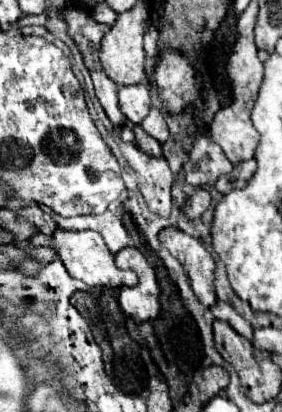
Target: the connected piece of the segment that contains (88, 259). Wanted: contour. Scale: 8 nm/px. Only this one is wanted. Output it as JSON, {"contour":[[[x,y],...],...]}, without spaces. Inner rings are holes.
{"contour":[[[57,230],[53,236],[45,236],[45,234],[35,234],[31,238],[31,244],[35,248],[39,246],[47,246],[53,248],[61,262],[65,264],[67,272],[77,278],[83,280],[87,286],[109,286],[109,288],[121,288],[121,286],[129,286],[133,288],[137,284],[137,276],[131,270],[119,270],[115,266],[115,256],[109,252],[109,248],[103,242],[103,236],[99,236],[99,232],[93,230],[81,230],[81,232],[67,232],[67,230]]]}

